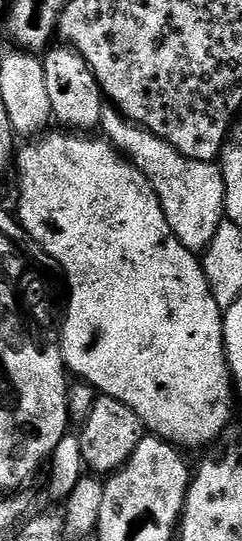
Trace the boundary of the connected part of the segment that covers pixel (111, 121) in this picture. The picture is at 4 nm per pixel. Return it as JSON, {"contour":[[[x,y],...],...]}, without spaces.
{"contour":[[[110,105],[104,106],[99,122],[102,138],[112,143],[126,159],[145,177],[151,180],[161,209],[169,221],[169,229],[185,245],[196,253],[207,250],[213,241],[213,233],[225,222],[225,181],[223,169],[218,162],[193,161],[185,153],[177,153],[169,141],[161,141],[153,132],[138,123],[131,123],[120,111]]]}

